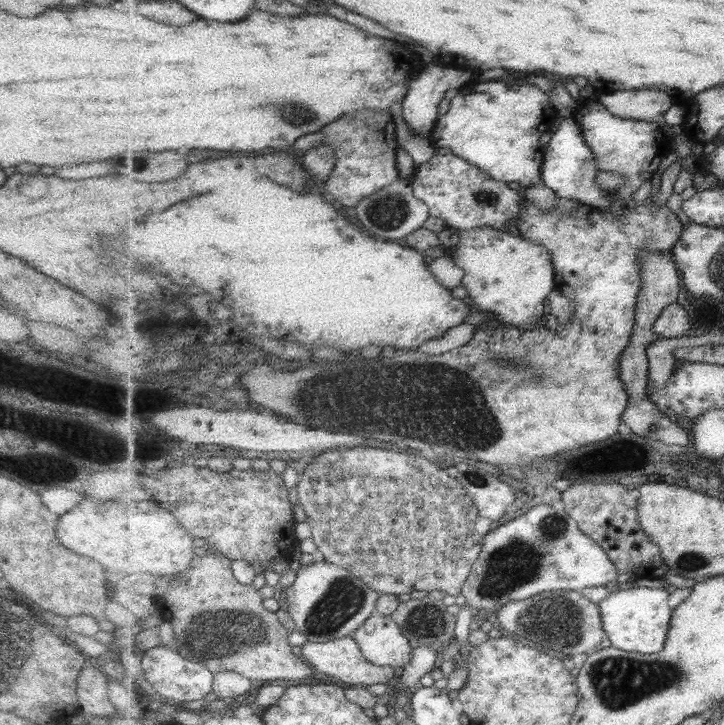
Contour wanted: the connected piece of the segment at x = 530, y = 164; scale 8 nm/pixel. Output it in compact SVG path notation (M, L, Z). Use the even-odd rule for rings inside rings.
M498 80L476 81L468 88L451 94L451 107L440 116L430 138L437 148L450 148L453 154L478 166L495 180L517 182L529 187L542 180L546 145L541 145L541 136L552 130L553 121L558 116L559 112L552 105L549 94L535 85L507 85Z

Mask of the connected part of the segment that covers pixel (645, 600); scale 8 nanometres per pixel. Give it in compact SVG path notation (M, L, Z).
M632 586L626 590L615 590L598 605L604 631L613 647L641 654L655 654L664 649L675 610L669 607L669 593L663 587L654 589Z

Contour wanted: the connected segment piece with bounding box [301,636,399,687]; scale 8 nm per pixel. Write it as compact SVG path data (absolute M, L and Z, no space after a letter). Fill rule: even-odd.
M346 636L340 639L333 639L329 642L308 641L301 647L303 658L315 666L323 674L348 684L350 687L357 685L371 686L371 684L392 685L398 676L398 669L390 666L374 665L368 658L365 658L358 642L354 637Z

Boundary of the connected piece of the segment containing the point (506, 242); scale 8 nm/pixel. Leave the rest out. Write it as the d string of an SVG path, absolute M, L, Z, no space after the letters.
M481 226L475 230L456 230L459 234L459 243L453 248L446 249L446 254L450 250L457 249L457 257L453 260L467 272L462 286L467 288L466 299L472 301L482 310L494 312L496 318L509 326L517 327L520 332L533 330L535 325L541 322L545 316L548 296L556 289L556 267L553 266L552 255L547 247L541 246L539 242L533 242L521 234L514 236L507 230L497 230L493 226Z

